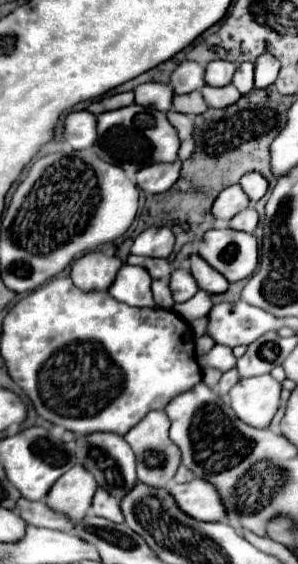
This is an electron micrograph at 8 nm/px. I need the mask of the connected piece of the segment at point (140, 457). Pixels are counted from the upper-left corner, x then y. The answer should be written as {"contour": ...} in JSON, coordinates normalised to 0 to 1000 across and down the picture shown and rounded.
{"contour":[[[510,727],[497,730],[436,766],[416,770],[423,784],[443,791],[456,805],[456,826],[463,826],[463,851],[517,862],[517,865],[550,865],[591,840],[604,826],[604,801],[597,791],[564,777],[564,738],[544,727]]]}

